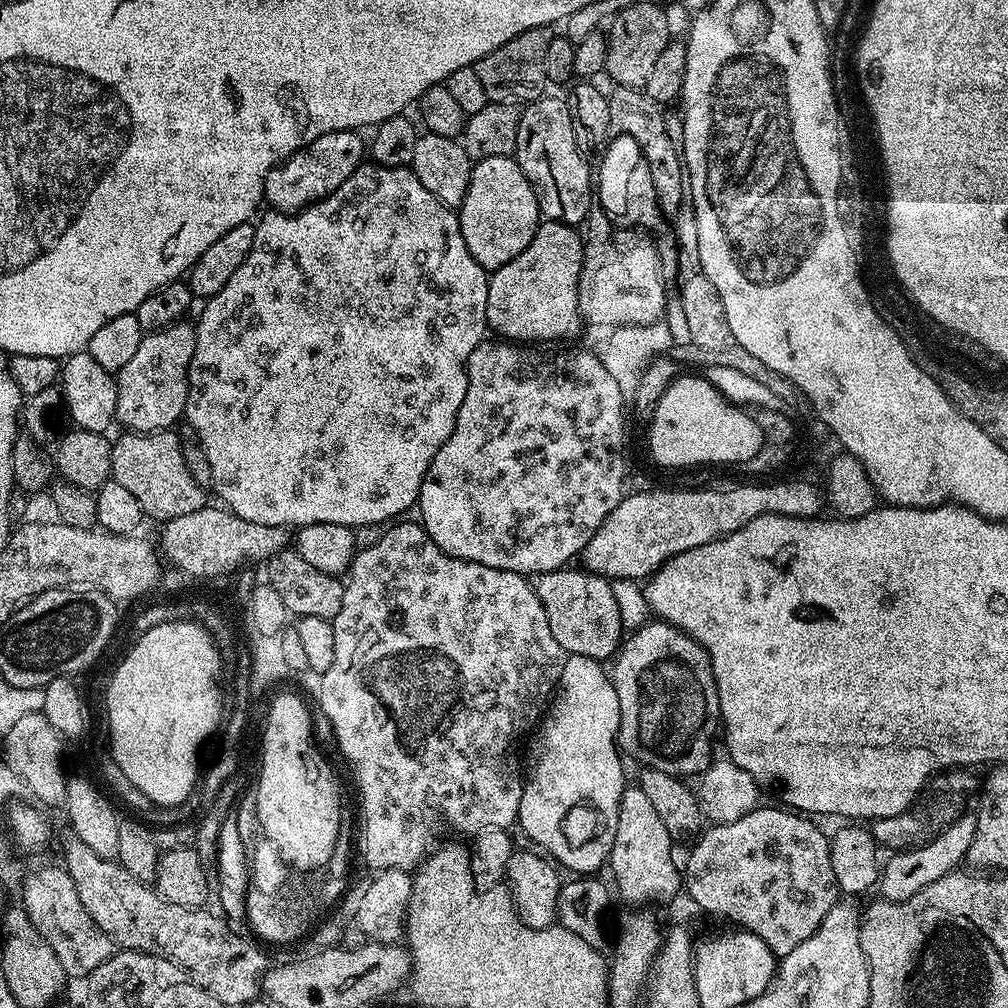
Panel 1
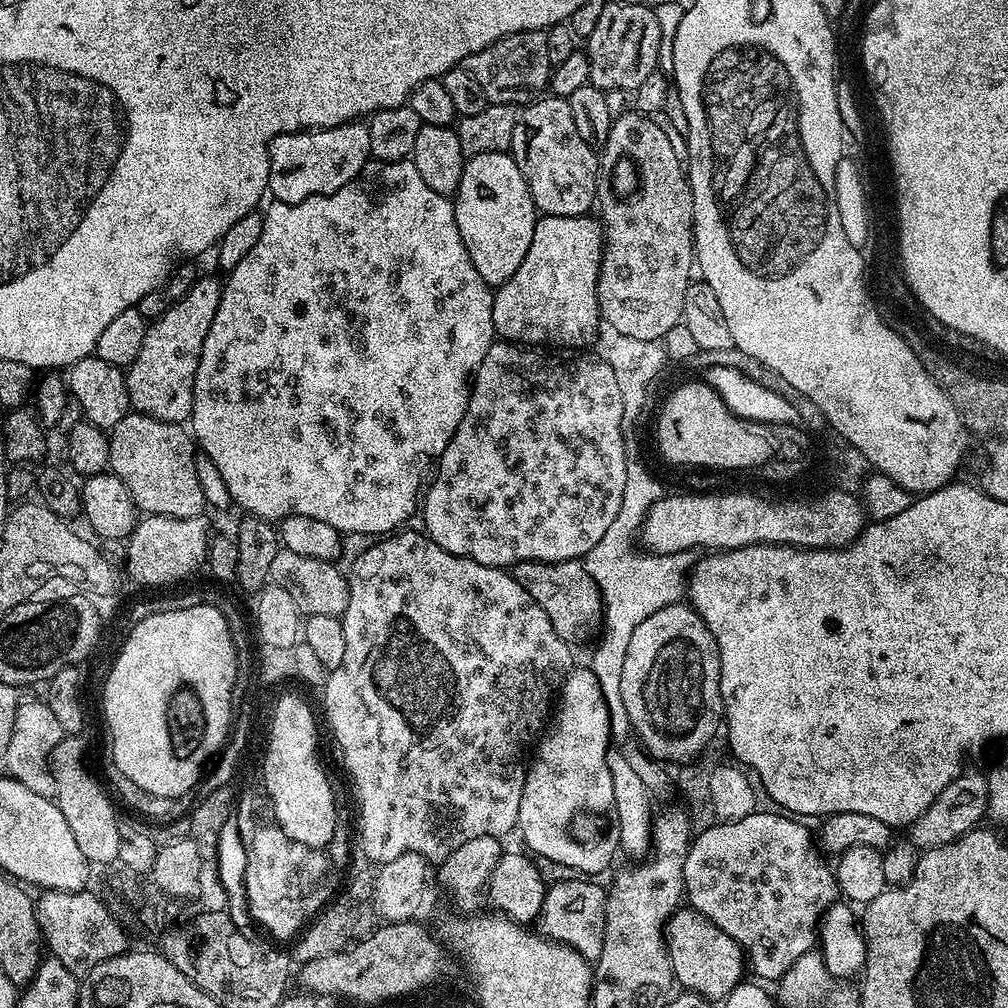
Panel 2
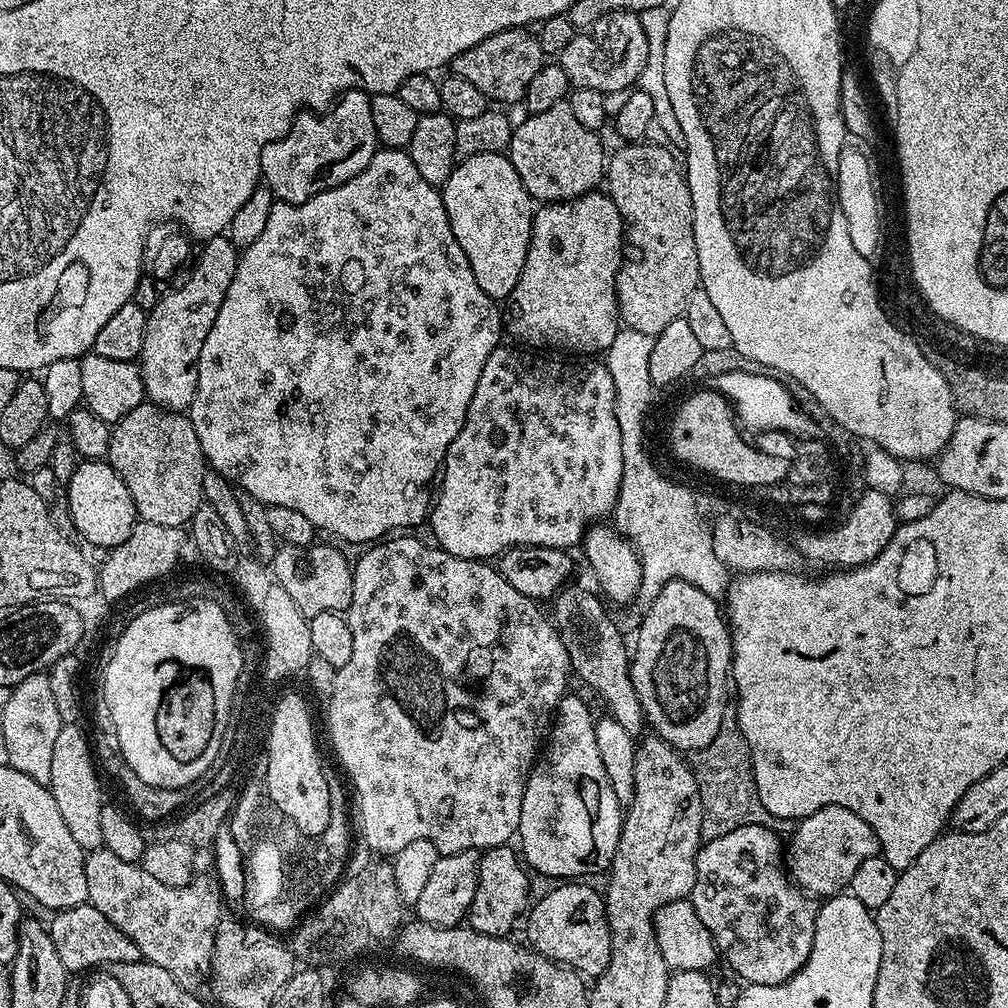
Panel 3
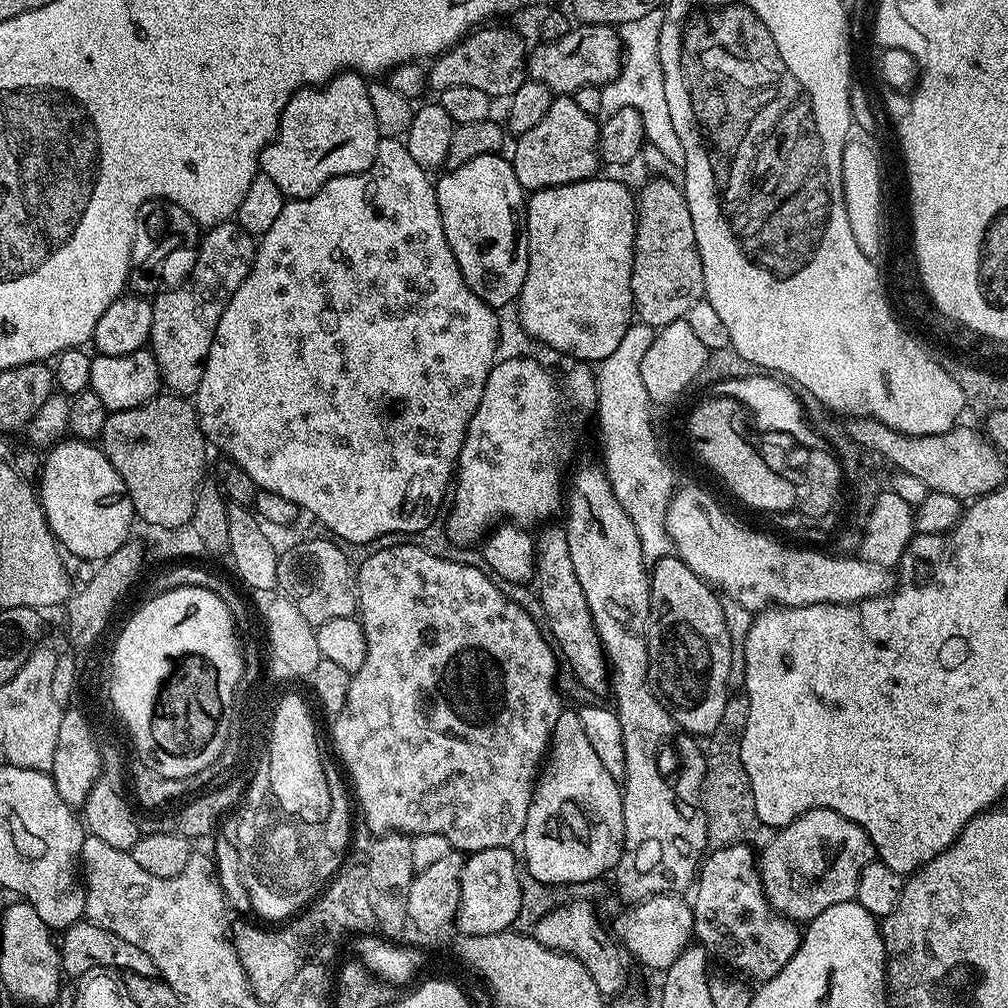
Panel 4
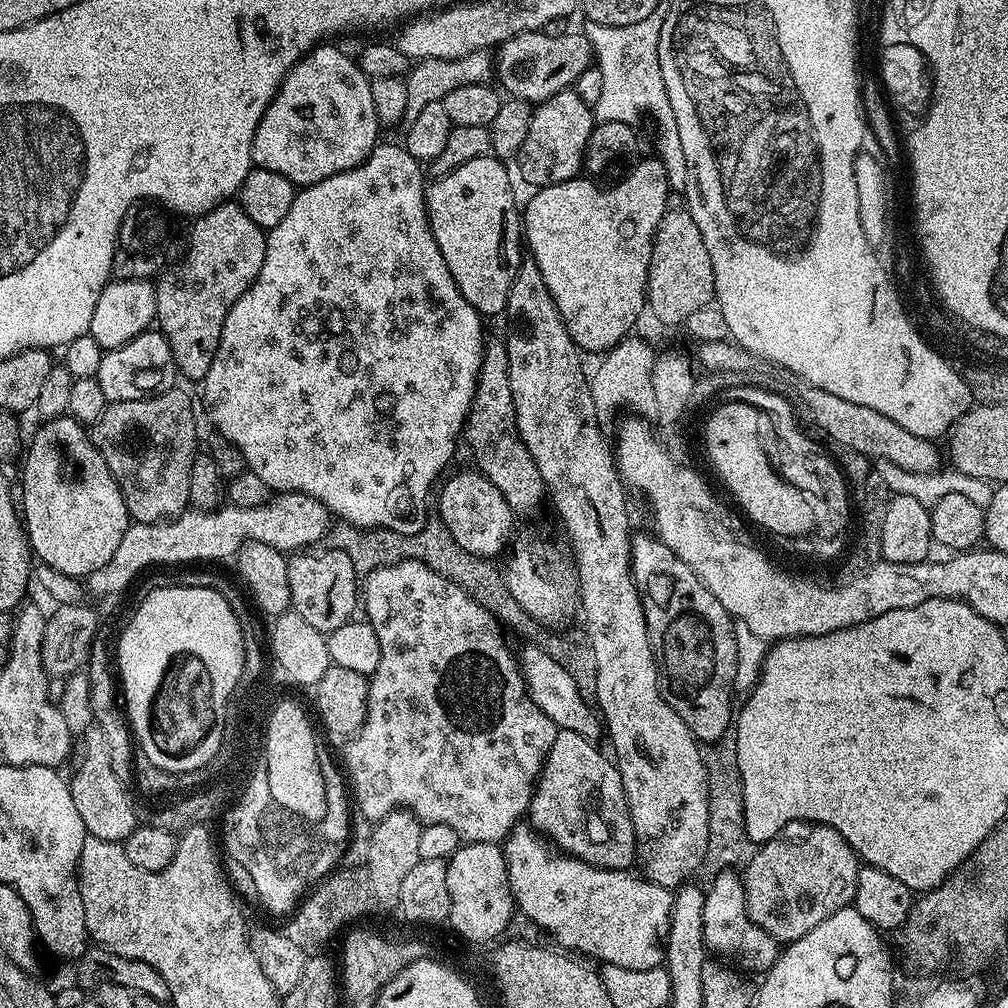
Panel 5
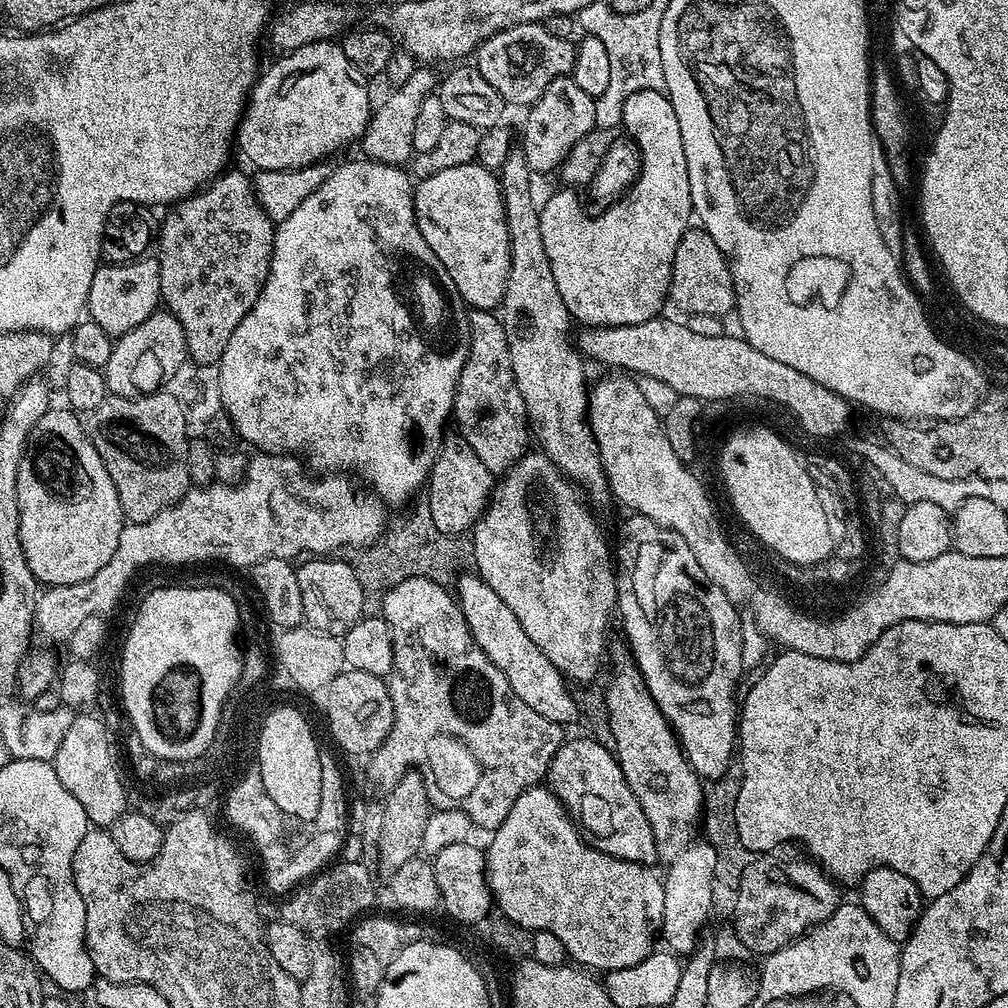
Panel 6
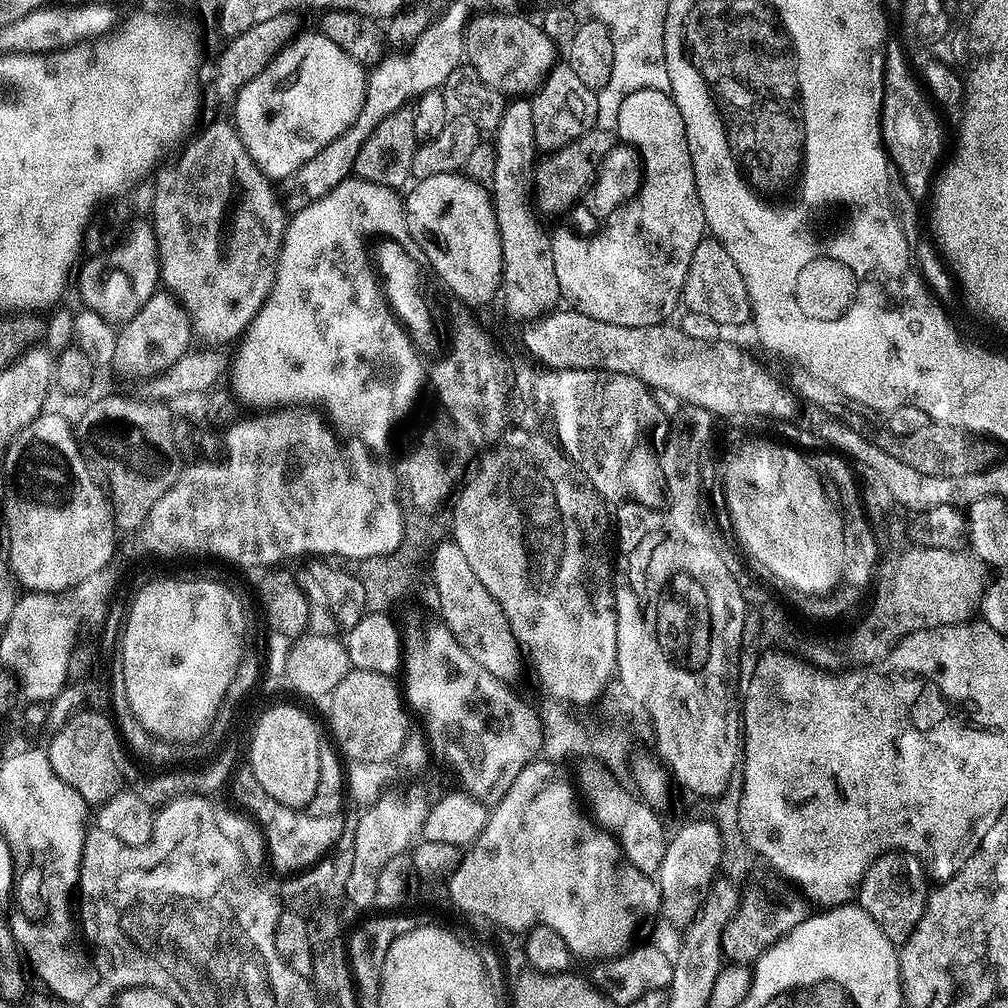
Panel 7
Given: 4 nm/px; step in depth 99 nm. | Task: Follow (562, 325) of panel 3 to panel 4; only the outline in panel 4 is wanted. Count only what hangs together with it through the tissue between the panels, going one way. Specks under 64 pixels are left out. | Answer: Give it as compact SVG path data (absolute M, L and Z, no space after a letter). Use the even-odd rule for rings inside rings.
M600 179L537 188L526 200L524 226L528 230L528 269L518 297L520 324L526 335L564 356L573 356L571 359L576 362L610 358L634 320L632 267L637 197L620 180Z

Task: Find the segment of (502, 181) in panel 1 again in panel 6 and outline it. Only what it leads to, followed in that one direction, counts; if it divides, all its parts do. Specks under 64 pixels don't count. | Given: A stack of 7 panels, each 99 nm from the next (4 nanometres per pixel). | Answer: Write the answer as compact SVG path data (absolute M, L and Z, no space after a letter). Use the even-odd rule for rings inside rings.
M477 162L453 166L451 170L438 170L438 174L430 174L430 178L415 185L412 197L418 230L422 230L426 246L434 250L440 267L446 270L450 284L456 287L457 294L468 303L467 307L499 309L504 302L510 274L510 234L497 173Z

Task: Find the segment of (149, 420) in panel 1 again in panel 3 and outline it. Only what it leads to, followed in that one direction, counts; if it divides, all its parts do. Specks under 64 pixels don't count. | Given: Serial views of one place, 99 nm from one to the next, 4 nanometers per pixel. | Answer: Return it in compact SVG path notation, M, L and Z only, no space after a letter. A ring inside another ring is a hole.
M221 234L207 241L191 265L192 277L181 288L165 291L160 300L146 313L146 334L142 338L142 350L138 357L144 395L158 407L173 412L191 409L198 386L198 354L202 354L202 342L222 310L226 290L234 282L234 270L238 249L227 235Z

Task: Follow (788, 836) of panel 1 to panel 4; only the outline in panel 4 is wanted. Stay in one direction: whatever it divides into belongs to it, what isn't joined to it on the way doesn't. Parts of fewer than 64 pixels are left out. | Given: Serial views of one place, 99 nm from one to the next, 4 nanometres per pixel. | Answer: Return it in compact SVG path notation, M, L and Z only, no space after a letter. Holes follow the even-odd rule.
M743 842L726 846L724 849L714 849L705 855L694 881L696 900L691 901L694 936L700 947L705 948L715 959L717 956L718 959L725 960L730 966L729 969L748 978L757 976L757 981L763 982L779 974L782 966L786 966L786 962L794 958L794 954L800 948L802 932L797 921L779 916L768 905L760 881L757 853L755 851L752 853L747 847L751 848Z

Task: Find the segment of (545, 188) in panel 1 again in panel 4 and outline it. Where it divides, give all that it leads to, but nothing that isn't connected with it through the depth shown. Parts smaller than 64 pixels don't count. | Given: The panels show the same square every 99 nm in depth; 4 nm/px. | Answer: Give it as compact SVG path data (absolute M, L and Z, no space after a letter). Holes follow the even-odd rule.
M568 94L557 95L545 117L527 132L517 135L514 142L516 149L510 153L512 169L526 190L593 179L597 175L596 167L602 164L597 117L586 114L586 110L579 108L578 102L574 102Z

